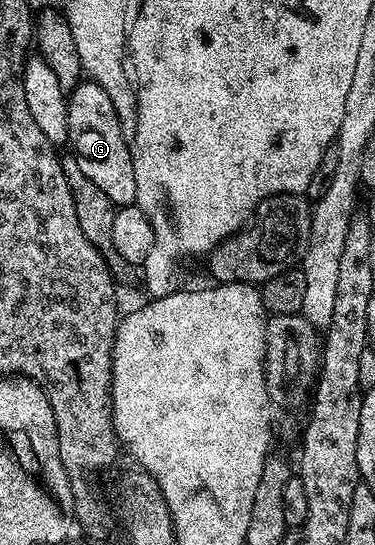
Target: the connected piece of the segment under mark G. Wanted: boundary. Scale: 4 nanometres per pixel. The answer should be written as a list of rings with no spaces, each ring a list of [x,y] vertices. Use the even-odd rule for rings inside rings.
[[[82,79],[78,82],[78,85],[75,86],[74,89],[70,90],[68,93],[68,103],[67,103],[67,127],[69,129],[69,144],[72,148],[72,154],[74,155],[76,162],[80,163],[80,168],[84,171],[84,175],[88,177],[88,179],[92,180],[96,183],[96,186],[100,187],[101,191],[104,191],[106,195],[108,195],[108,199],[111,200],[111,203],[114,204],[115,207],[121,207],[123,205],[133,205],[136,202],[136,171],[132,167],[132,155],[128,151],[128,143],[124,139],[124,135],[122,134],[122,128],[120,127],[120,119],[116,115],[116,107],[112,107],[112,99],[108,99],[108,91],[104,91],[104,87],[100,87],[94,81],[89,79]]]

